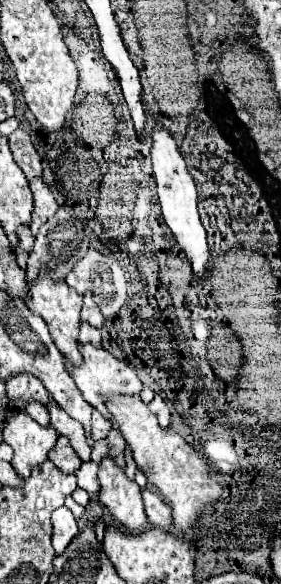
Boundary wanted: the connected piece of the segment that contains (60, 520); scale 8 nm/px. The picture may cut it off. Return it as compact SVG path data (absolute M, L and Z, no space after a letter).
M62 505L52 513L52 525L54 525L52 545L54 545L56 553L62 553L64 547L70 543L70 539L74 539L74 535L78 535L76 519L74 519L72 511Z

